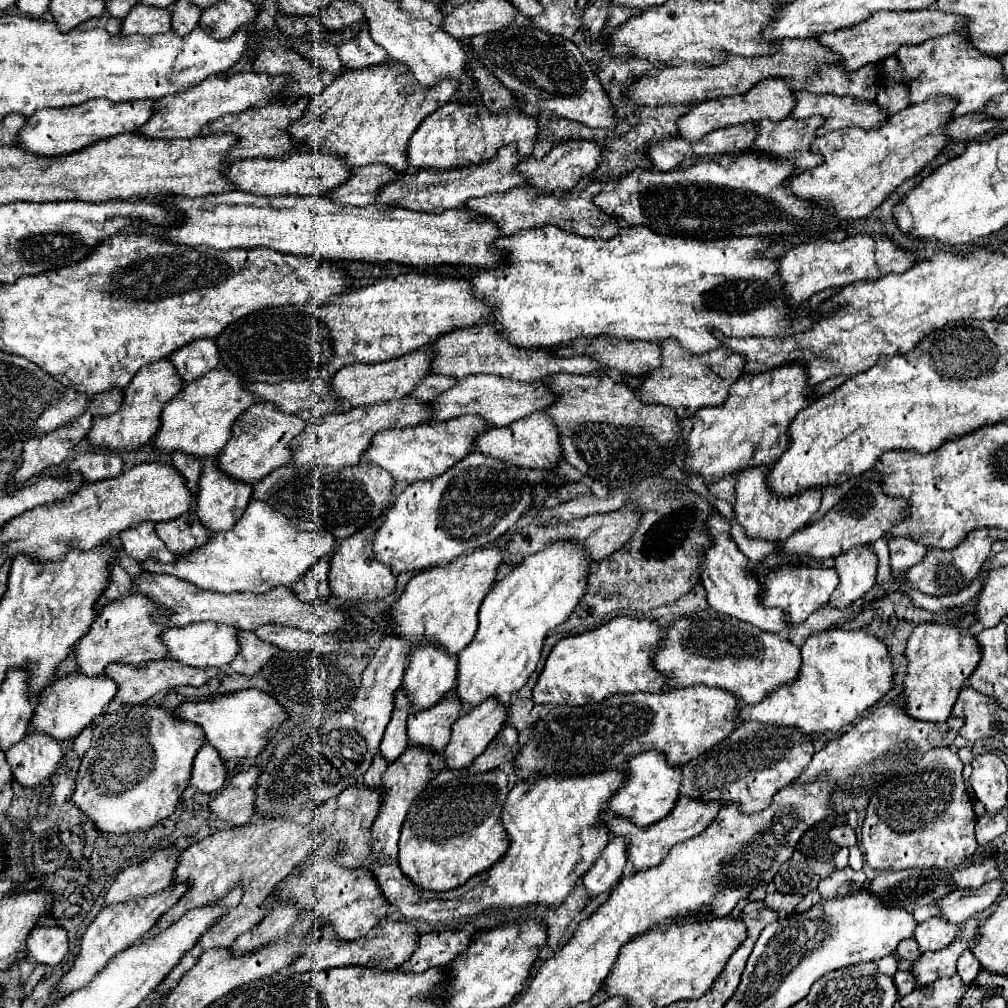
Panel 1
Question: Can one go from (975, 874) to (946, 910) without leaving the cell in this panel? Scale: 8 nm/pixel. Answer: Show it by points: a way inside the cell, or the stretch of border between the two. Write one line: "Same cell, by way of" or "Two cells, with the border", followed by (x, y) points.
Two cells, with the border (954, 889), (978, 889), (979, 887), (981, 887), (981, 885), (989, 883), (989, 881), (994, 881), (1001, 878)

